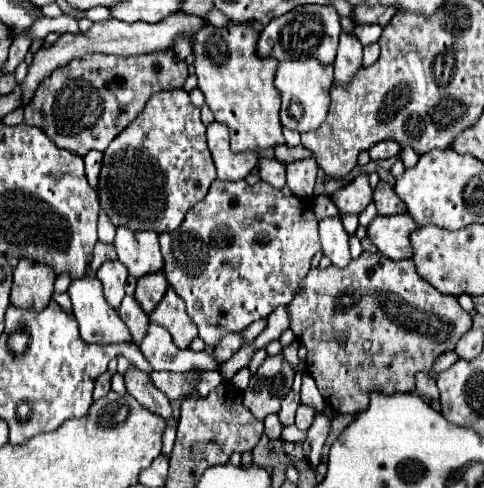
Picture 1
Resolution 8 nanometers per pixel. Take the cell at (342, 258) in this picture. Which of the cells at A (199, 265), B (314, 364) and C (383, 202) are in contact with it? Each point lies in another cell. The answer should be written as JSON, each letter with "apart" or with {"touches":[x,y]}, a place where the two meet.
{"A":{"touches":[319,236]},"B":{"touches":[341,267]},"C":"apart"}

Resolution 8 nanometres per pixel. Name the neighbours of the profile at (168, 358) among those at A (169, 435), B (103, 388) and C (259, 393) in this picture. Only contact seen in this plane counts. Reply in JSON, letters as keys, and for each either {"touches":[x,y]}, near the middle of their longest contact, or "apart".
{"A":"apart","B":"apart","C":"apart"}

